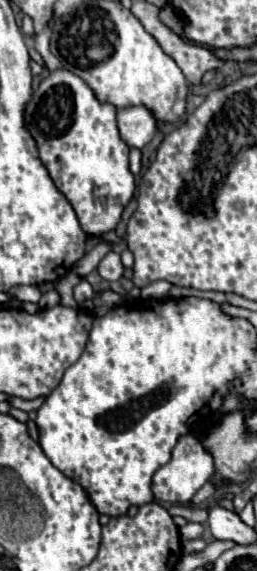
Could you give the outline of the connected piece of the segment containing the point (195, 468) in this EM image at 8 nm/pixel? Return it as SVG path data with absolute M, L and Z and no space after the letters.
M182 436L172 450L172 460L158 468L152 476L152 492L156 502L170 502L170 504L186 504L214 474L212 456L202 448L202 444L194 436Z

